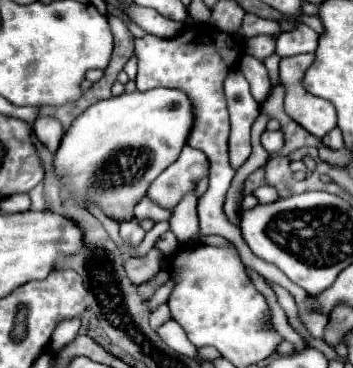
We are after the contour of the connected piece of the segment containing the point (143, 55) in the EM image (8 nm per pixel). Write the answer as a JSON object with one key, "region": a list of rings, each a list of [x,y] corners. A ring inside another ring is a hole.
{"region":[[[186,28],[180,36],[176,38],[158,38],[158,36],[144,36],[144,38],[136,38],[136,58],[138,58],[138,76],[136,76],[136,84],[138,84],[138,90],[152,90],[152,88],[158,88],[158,86],[164,86],[164,88],[178,88],[182,92],[186,92],[194,106],[196,106],[196,122],[194,122],[194,128],[190,132],[190,138],[188,138],[188,144],[192,148],[198,148],[202,150],[206,156],[208,156],[208,162],[210,162],[210,186],[208,190],[200,196],[198,200],[198,218],[200,218],[200,234],[202,236],[208,236],[208,234],[218,234],[226,240],[230,240],[240,256],[242,256],[242,262],[244,266],[256,270],[258,274],[262,274],[264,278],[268,278],[270,282],[276,282],[280,286],[284,286],[296,300],[298,304],[298,310],[300,310],[300,318],[302,322],[306,324],[306,328],[310,330],[310,334],[318,340],[324,340],[324,328],[328,324],[328,318],[320,316],[320,314],[310,314],[306,308],[304,308],[304,302],[306,302],[306,292],[296,286],[294,282],[290,282],[276,266],[264,262],[262,258],[256,258],[248,244],[244,242],[242,234],[240,234],[240,228],[232,226],[224,214],[224,194],[228,192],[228,186],[234,178],[234,168],[230,166],[228,162],[228,134],[230,134],[230,124],[228,124],[228,110],[226,110],[226,98],[224,98],[224,90],[222,90],[222,84],[224,84],[224,78],[228,74],[228,68],[238,60],[240,56],[240,44],[234,36],[230,34],[224,34],[220,30],[210,30],[210,28]]]}

